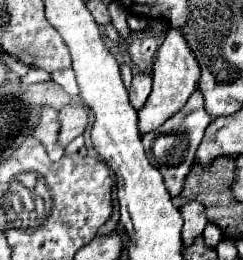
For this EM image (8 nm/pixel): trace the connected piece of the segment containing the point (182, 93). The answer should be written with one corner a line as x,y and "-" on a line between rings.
169,30
163,44
157,50
155,64
153,64
153,90
147,98
147,104
139,110
139,134
153,132
159,128
173,112
179,112
181,106
189,100
193,90
197,88
197,80
201,76
201,68
195,60
195,56
189,52
189,46
185,44
185,38
177,30

